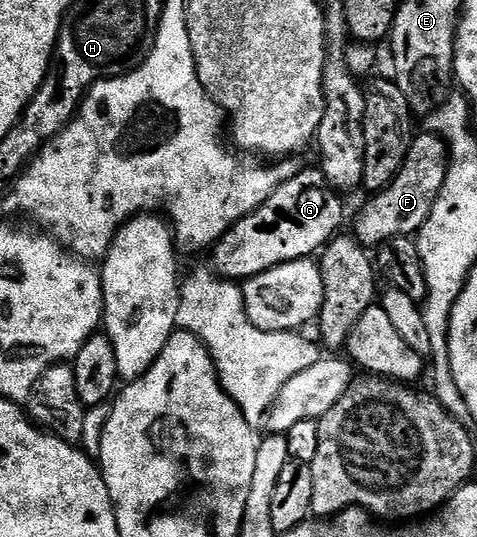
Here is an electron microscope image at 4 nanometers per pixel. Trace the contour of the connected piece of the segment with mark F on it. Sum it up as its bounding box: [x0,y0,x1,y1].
[354,130,448,246]

